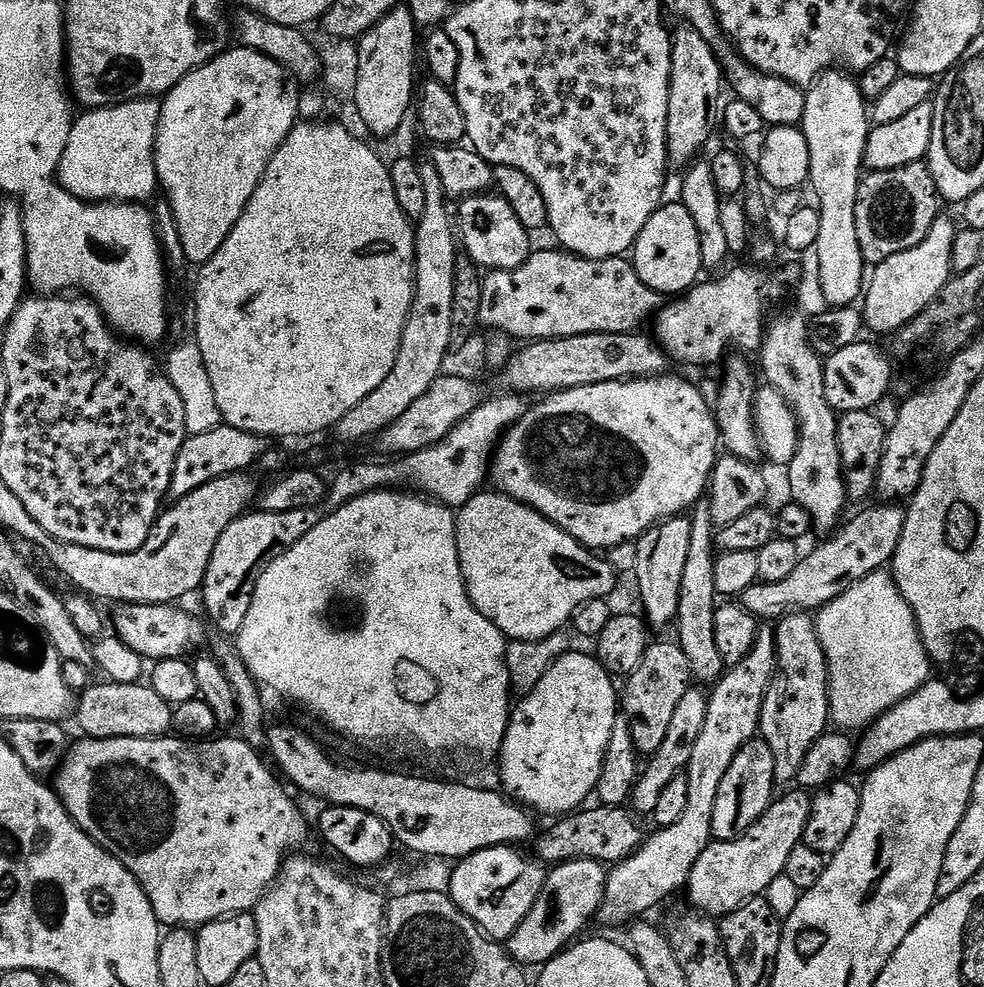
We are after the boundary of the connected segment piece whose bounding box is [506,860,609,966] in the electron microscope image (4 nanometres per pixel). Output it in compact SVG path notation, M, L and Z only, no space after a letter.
M567 860L565 864L555 865L545 875L538 902L530 906L530 914L522 918L522 926L518 926L518 930L514 930L514 934L507 940L508 953L521 966L543 966L553 960L581 935L579 932L591 920L597 919L608 874L609 869L598 860Z

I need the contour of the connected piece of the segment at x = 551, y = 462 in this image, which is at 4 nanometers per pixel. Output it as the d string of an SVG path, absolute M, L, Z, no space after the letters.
M665 374L659 378L646 380L615 380L602 382L594 386L578 386L568 388L564 392L553 392L545 395L541 404L536 404L525 411L524 417L507 432L492 457L490 480L495 491L503 492L505 496L514 498L536 512L542 513L547 520L554 522L570 538L583 544L589 550L611 550L619 544L631 544L640 539L644 533L651 530L662 520L670 520L673 516L687 513L693 506L701 503L700 496L709 491L712 471L722 452L720 427L716 424L716 413L713 405L688 380L679 380L673 374Z

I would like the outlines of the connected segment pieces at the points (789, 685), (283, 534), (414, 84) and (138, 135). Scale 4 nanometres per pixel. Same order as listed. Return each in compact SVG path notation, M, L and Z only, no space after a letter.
M795 612L793 616L783 617L775 630L776 672L762 702L759 735L770 746L770 754L774 754L776 783L783 786L795 781L810 746L829 727L828 659L809 613Z
M319 507L303 508L302 510L286 510L285 512L261 512L249 511L240 516L218 538L218 546L214 546L214 554L210 558L210 566L204 575L202 585L202 597L204 596L204 608L208 611L210 619L216 623L217 633L235 634L246 622L246 614L250 614L250 602L256 589L256 583L260 575L266 570L270 562L274 562L290 546L294 546L301 538L310 531L322 519Z
M397 6L388 13L377 24L361 36L358 41L358 78L356 104L357 114L362 116L366 122L369 133L373 137L388 136L396 132L404 124L404 119L410 116L410 109L414 104L414 97L418 92L418 79L416 80L416 60L418 64L418 25L406 6Z
M145 98L81 111L71 121L64 153L58 156L58 183L70 195L89 202L148 202L159 185L156 135L160 106L159 99Z

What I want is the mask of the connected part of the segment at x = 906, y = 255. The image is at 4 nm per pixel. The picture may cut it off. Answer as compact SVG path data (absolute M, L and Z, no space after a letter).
M938 218L930 234L918 246L886 258L886 262L875 265L866 280L866 291L862 296L862 315L867 331L896 334L912 320L927 310L940 291L954 276L952 247L958 231L945 218Z

